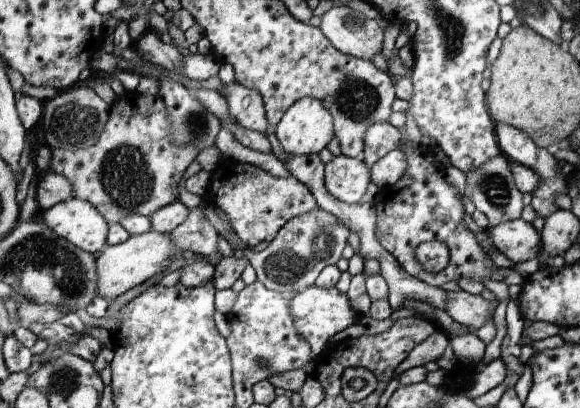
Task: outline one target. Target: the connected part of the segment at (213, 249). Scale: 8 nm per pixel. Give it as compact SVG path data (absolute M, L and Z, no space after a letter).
M201 208L189 209L186 221L171 232L169 237L179 252L191 251L195 255L205 255L211 257L213 263L223 258L217 249L218 232L204 217Z

